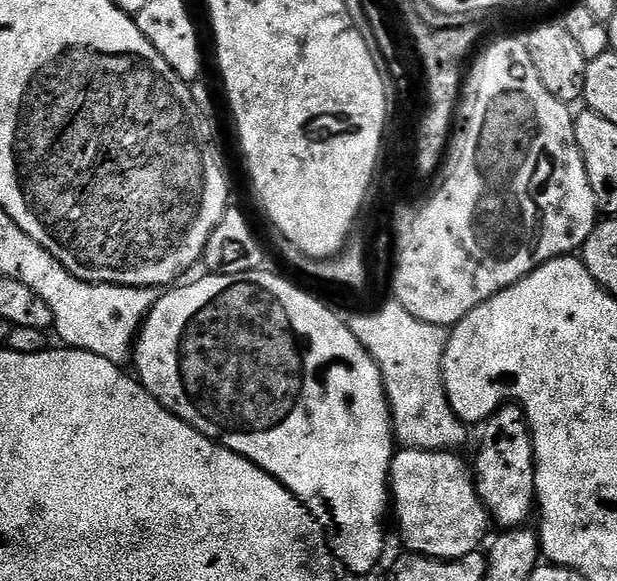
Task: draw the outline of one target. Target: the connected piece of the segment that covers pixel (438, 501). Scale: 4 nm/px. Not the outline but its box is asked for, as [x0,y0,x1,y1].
[391,447,487,561]

